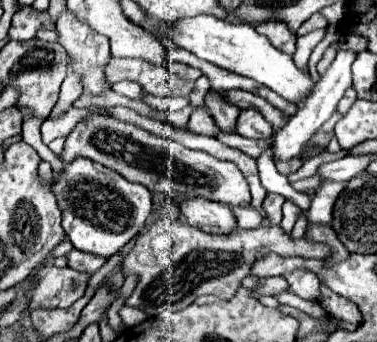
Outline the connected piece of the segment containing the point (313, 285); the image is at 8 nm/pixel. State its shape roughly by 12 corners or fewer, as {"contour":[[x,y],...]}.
{"contour":[[312,272],[286,276],[290,290],[320,302],[320,280]]}

